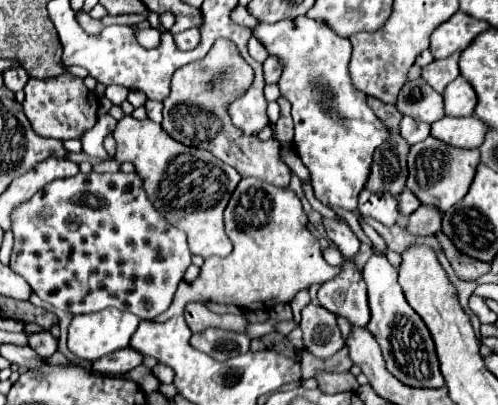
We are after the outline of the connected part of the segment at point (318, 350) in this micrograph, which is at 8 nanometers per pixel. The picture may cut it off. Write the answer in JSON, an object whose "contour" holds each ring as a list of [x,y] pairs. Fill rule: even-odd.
{"contour":[[[308,304],[302,310],[300,328],[304,332],[306,350],[318,358],[330,358],[344,346],[336,316],[318,304]]]}

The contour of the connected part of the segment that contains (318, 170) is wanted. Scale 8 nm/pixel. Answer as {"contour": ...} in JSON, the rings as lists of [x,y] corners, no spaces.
{"contour":[[[298,16],[294,20],[282,20],[274,24],[258,24],[252,28],[252,36],[262,42],[268,54],[276,56],[282,66],[282,76],[278,80],[280,94],[292,104],[294,118],[294,146],[304,166],[312,174],[312,188],[316,198],[326,206],[340,206],[346,210],[356,210],[358,194],[366,186],[370,176],[370,164],[374,150],[390,138],[390,130],[372,112],[366,102],[366,94],[356,90],[348,72],[350,62],[350,40],[338,36],[328,24],[312,20],[308,16]]]}

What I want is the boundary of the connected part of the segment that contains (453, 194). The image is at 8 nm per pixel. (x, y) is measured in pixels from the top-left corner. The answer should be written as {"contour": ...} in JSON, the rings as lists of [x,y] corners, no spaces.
{"contour":[[[428,136],[424,142],[418,142],[410,148],[408,154],[408,188],[422,200],[422,204],[434,204],[436,208],[442,208],[446,212],[456,202],[460,202],[474,180],[476,168],[480,164],[480,152],[478,148],[454,148],[450,144],[444,144],[442,140],[436,140],[434,136]]]}

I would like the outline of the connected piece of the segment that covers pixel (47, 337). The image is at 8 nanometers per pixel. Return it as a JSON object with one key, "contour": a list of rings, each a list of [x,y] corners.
{"contour":[[[40,332],[40,334],[32,334],[28,336],[28,344],[42,356],[48,358],[56,352],[56,340],[52,338],[50,332]]]}

